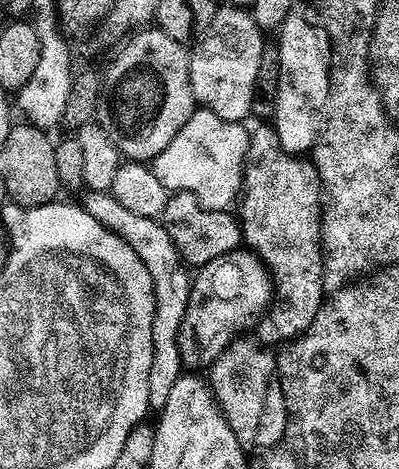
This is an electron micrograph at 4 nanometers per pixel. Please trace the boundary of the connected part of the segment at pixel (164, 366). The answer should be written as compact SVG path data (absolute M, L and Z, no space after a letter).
M88 191L83 193L81 205L90 216L96 217L111 231L118 231L123 240L137 253L149 271L154 287L154 317L153 317L153 362L149 371L149 409L160 411L169 399L170 390L183 374L183 362L180 357L179 331L184 320L185 308L191 292L192 276L181 273L183 263L178 249L166 229L156 218L141 217L125 209L110 192Z

